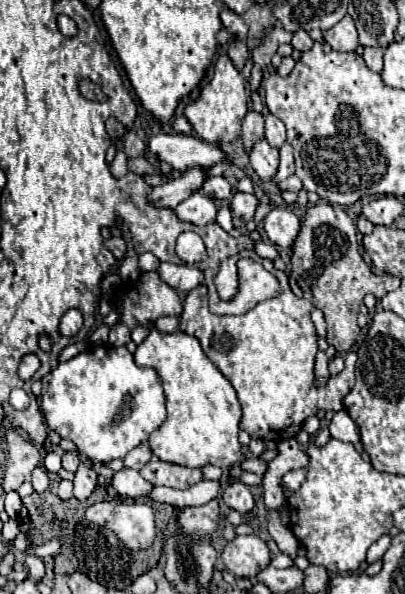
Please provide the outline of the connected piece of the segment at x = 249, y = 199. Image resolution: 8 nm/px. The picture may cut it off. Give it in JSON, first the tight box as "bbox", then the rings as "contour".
{"bbox":[231,192,259,222],"contour":[[[235,192],[233,194],[233,202],[231,202],[231,212],[233,212],[233,216],[249,222],[249,220],[253,220],[257,204],[259,204],[259,200],[255,198],[255,194]]]}

